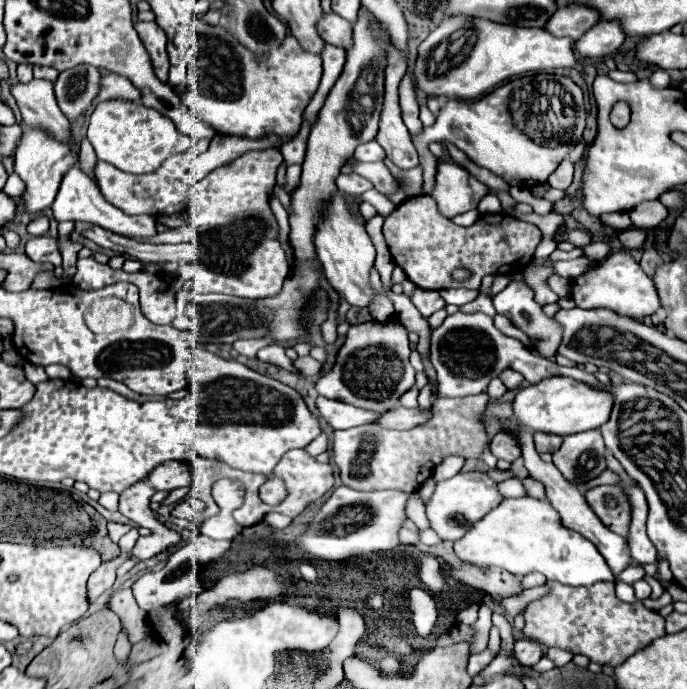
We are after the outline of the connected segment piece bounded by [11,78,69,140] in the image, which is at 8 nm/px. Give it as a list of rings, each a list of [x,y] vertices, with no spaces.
[[[33,78],[27,84],[13,84],[11,94],[21,110],[25,126],[45,128],[57,140],[69,140],[69,120],[57,106],[51,82]]]

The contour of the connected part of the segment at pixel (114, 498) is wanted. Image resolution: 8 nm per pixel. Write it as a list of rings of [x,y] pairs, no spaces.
[[[105,492],[105,494],[101,494],[99,504],[101,504],[103,508],[107,508],[109,512],[115,512],[115,510],[117,510],[117,504],[119,504],[119,494],[115,494],[115,492]]]

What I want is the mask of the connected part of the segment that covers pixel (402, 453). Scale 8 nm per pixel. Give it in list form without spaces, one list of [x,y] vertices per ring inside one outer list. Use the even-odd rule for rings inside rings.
[[[477,394],[467,398],[439,398],[433,402],[433,418],[413,430],[389,430],[379,424],[335,430],[333,458],[341,470],[345,486],[355,490],[401,490],[415,492],[433,474],[447,456],[463,456],[483,460],[495,468],[497,458],[489,450],[489,438],[483,424],[483,414],[489,396]]]

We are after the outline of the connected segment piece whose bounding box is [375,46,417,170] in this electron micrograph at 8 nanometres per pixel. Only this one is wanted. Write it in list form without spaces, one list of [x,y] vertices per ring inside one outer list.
[[[391,46],[389,48],[389,66],[385,70],[385,104],[381,112],[379,132],[375,140],[383,146],[387,158],[401,170],[411,170],[417,166],[417,150],[411,142],[411,134],[407,132],[403,120],[401,120],[401,108],[399,108],[399,92],[397,86],[407,70],[403,64],[401,52]]]

